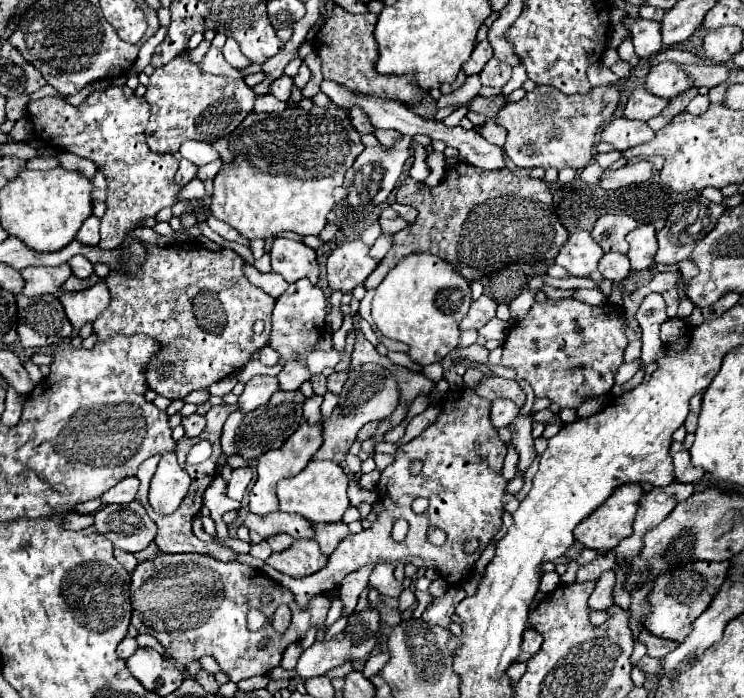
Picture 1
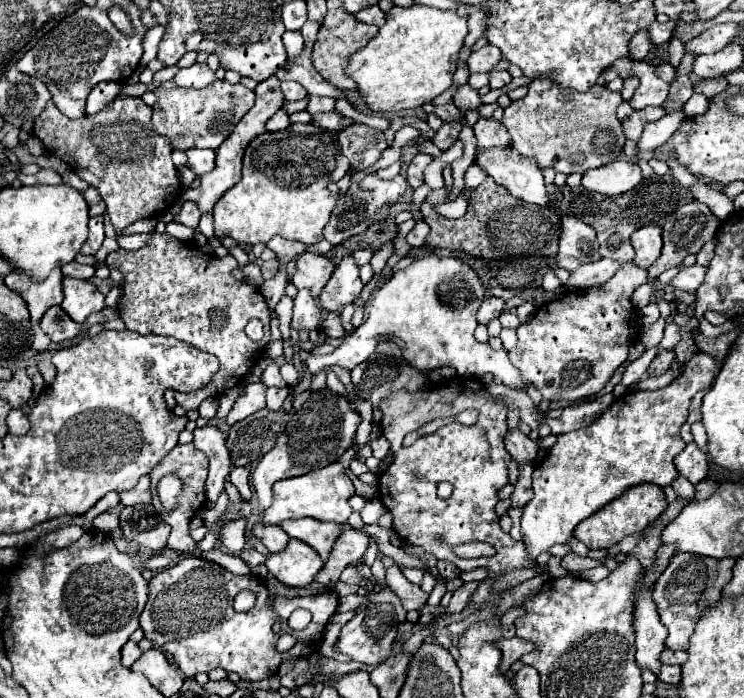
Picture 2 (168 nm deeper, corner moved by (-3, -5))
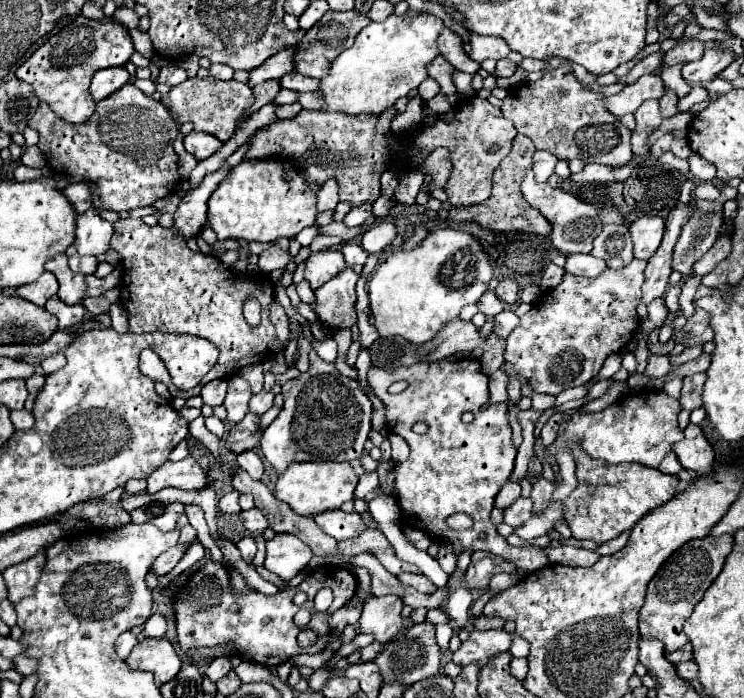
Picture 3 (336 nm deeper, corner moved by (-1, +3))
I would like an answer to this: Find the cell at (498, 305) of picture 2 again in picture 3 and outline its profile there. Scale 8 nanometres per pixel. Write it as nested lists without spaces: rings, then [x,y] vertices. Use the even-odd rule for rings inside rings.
[[[506,278],[506,280],[502,280],[498,286],[496,286],[496,296],[504,302],[504,304],[508,304],[508,306],[514,306],[518,300],[520,300],[520,286],[518,286],[518,282],[514,280],[514,278]]]

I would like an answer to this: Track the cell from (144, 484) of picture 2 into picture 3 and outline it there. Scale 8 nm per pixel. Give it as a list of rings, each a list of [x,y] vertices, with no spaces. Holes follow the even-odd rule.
[[[188,456],[180,462],[164,462],[160,470],[154,470],[148,476],[148,490],[146,492],[158,492],[162,488],[180,488],[180,490],[200,490],[208,486],[208,474],[198,462]]]

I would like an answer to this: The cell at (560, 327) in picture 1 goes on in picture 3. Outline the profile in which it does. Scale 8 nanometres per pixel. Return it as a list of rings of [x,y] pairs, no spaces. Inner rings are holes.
[[[632,260],[624,270],[606,268],[596,278],[580,278],[572,274],[564,274],[562,282],[540,296],[532,310],[520,318],[520,324],[510,334],[506,344],[506,362],[510,362],[516,372],[530,384],[534,392],[542,394],[560,394],[562,390],[586,384],[596,378],[608,354],[626,348],[626,344],[634,338],[634,330],[640,320],[636,314],[636,306],[640,304],[642,292],[640,286],[644,282],[644,260]]]

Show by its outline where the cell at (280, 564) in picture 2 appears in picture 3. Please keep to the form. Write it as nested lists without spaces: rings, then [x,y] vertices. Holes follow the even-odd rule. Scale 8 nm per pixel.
[[[276,534],[266,542],[264,568],[282,580],[292,580],[312,558],[312,550],[294,534]]]

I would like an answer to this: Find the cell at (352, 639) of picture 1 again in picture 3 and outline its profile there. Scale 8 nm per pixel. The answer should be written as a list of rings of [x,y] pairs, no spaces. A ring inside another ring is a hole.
[[[370,594],[360,616],[360,632],[374,634],[374,638],[384,644],[390,642],[402,628],[402,606],[404,602],[400,596],[374,598]]]

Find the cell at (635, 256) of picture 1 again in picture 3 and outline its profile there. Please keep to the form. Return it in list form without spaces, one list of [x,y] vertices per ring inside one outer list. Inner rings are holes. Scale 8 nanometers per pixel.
[[[642,216],[630,224],[630,236],[634,242],[634,258],[648,260],[662,242],[664,218],[660,216]]]

